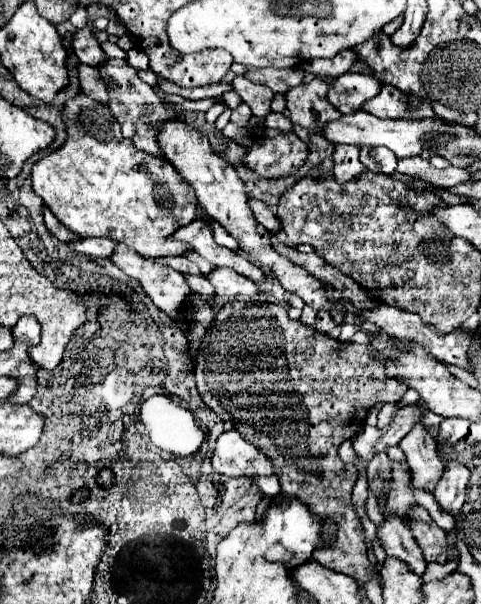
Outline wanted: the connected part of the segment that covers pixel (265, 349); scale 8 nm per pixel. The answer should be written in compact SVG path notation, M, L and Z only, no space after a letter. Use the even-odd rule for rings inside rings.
M234 301L224 305L198 349L194 375L202 401L220 419L230 421L246 441L254 443L270 459L274 475L280 479L282 487L274 497L274 503L282 505L286 499L306 503L308 509L322 519L322 535L334 535L328 547L314 551L312 559L318 559L324 567L346 573L360 583L378 577L376 567L368 561L364 529L350 501L358 471L354 465L340 461L336 451L342 441L352 439L364 427L370 407L386 401L400 401L408 387L398 383L398 379L390 379L386 371L382 371L382 363L370 359L370 347L336 341L310 325L292 321L280 303L244 305L242 301Z

